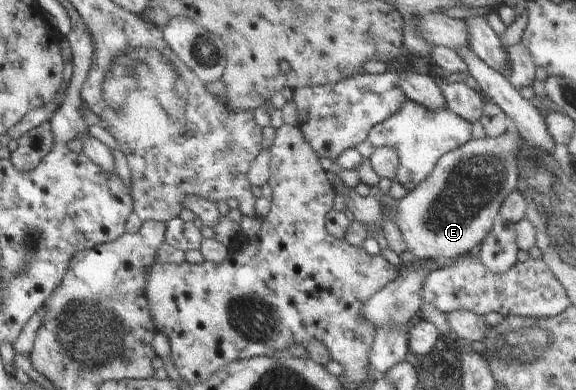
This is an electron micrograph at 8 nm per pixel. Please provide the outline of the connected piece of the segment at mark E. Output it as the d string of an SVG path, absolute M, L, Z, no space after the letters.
M510 125L501 136L470 139L462 147L444 154L438 160L431 175L419 183L413 192L409 192L400 199L395 223L401 231L408 251L416 259L423 261L451 260L456 256L477 250L499 218L498 212L502 199L517 189L519 173L516 169L516 155L520 151L520 141L521 137Z

